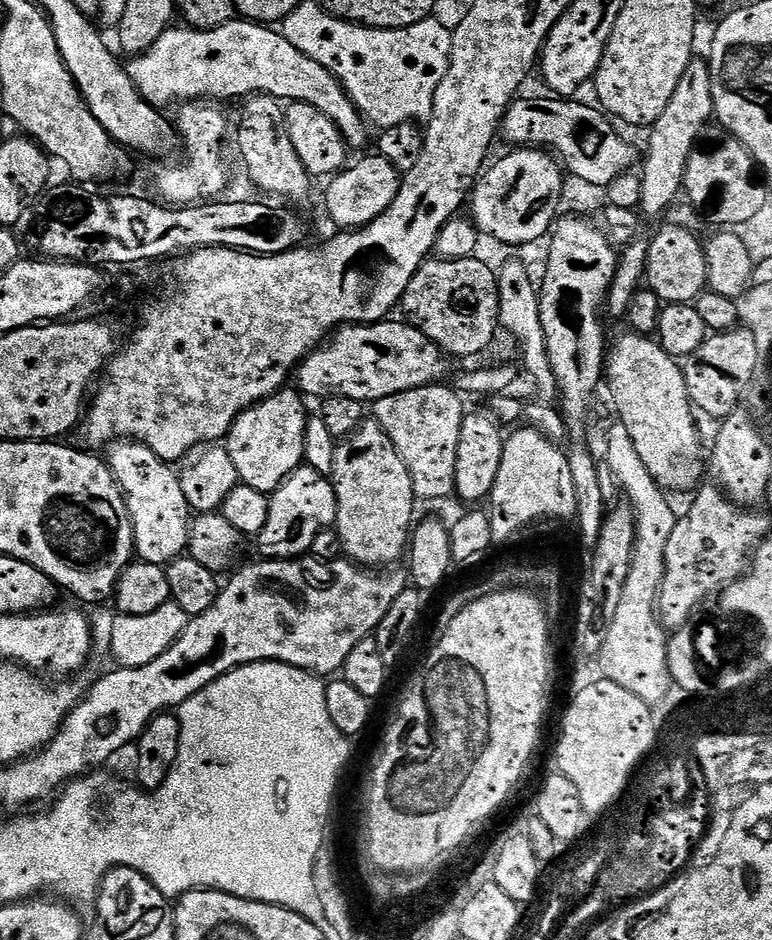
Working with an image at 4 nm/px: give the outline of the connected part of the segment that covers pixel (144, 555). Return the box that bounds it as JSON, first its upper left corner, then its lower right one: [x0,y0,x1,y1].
[106,440,190,566]

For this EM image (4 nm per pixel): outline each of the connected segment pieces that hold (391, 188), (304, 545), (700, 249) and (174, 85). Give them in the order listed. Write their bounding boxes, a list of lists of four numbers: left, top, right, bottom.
[[324,154,402,230],[254,466,336,560],[646,224,708,304],[126,18,367,149]]

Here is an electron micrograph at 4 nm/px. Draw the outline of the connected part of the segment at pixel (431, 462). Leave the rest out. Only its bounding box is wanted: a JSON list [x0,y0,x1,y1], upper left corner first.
[373,384,466,501]

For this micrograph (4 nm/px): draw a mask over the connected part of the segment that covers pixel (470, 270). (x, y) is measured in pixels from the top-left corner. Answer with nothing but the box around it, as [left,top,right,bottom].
[402,258,499,356]

